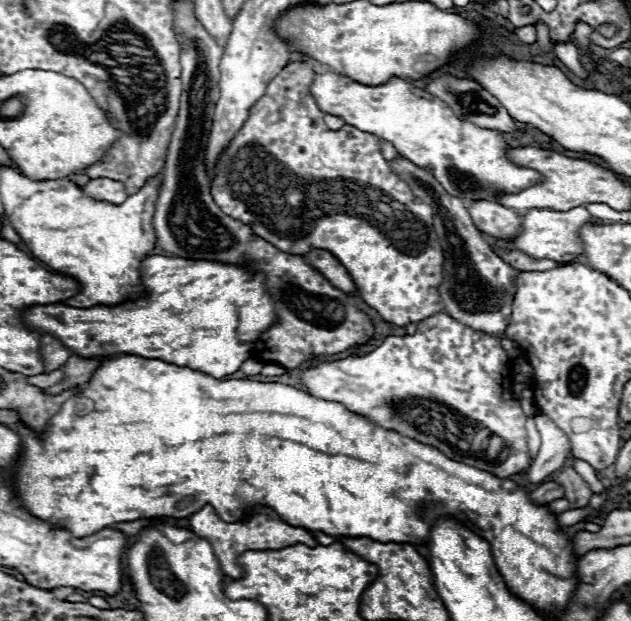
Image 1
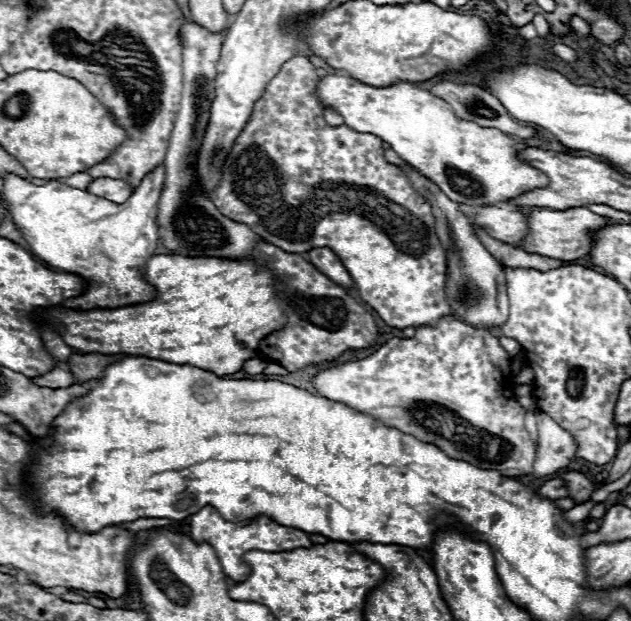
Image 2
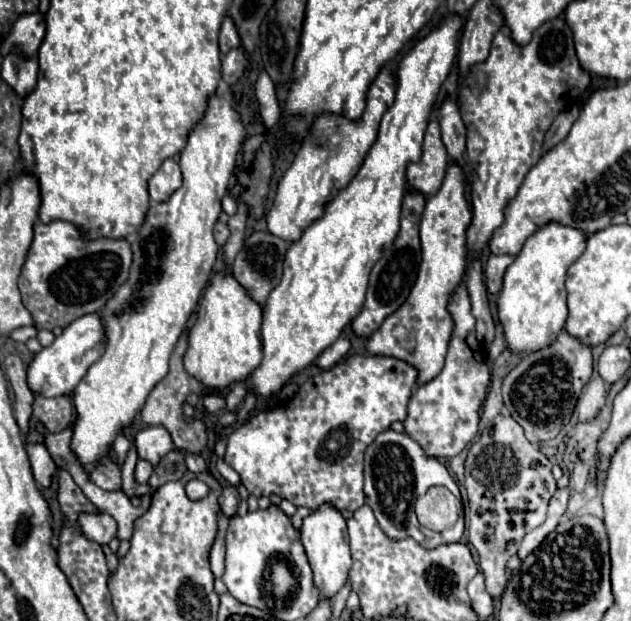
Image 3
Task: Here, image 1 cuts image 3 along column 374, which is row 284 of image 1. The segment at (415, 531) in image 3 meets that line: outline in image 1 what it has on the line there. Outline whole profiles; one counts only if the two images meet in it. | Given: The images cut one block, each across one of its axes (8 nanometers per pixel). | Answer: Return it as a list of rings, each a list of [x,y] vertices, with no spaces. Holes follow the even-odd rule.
[[[400,154],[390,162],[390,166],[396,176],[400,176],[410,186],[412,194],[416,194],[416,198],[428,204],[434,212],[434,230],[444,254],[442,282],[438,286],[440,298],[444,302],[444,312],[474,330],[502,338],[512,318],[512,298],[516,294],[514,280],[522,270],[506,264],[492,252],[484,232],[480,232],[470,220],[470,214],[464,208],[464,200],[450,196],[430,170],[418,168]]]

